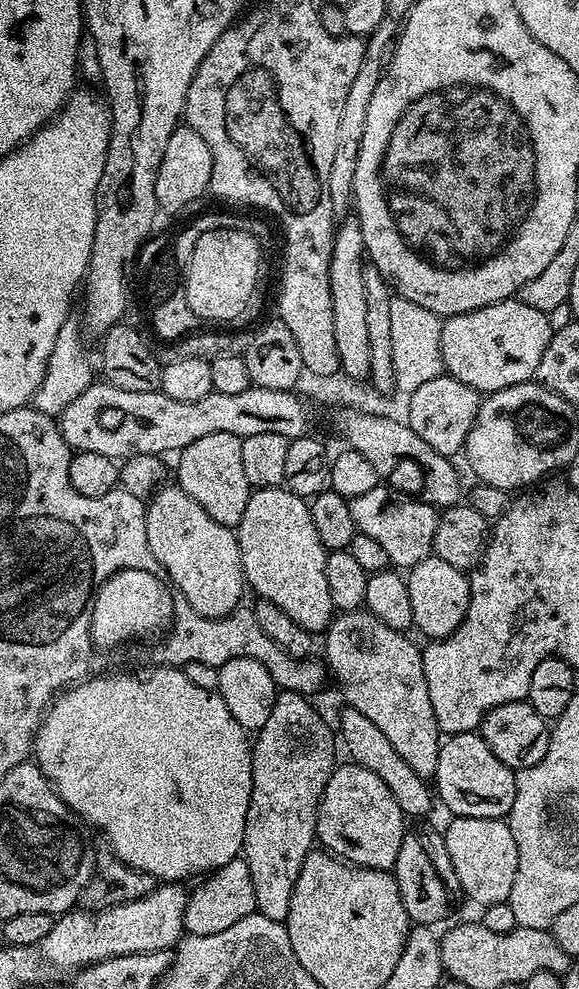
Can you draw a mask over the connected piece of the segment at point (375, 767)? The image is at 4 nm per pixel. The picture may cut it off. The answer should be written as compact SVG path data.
M347 706L341 707L341 709L338 736L342 741L343 751L344 748L348 751L347 759L351 763L378 774L378 778L382 778L382 782L386 782L390 794L394 794L405 817L426 815L432 808L432 800L434 804L434 792L429 785L428 788L424 785L427 784L425 777L414 774L414 770L407 765L406 758L398 758L398 750L394 750L394 746L390 746L386 734L382 734L382 730L378 730L378 726L374 726L374 722L370 722L370 718L358 714L358 710Z

